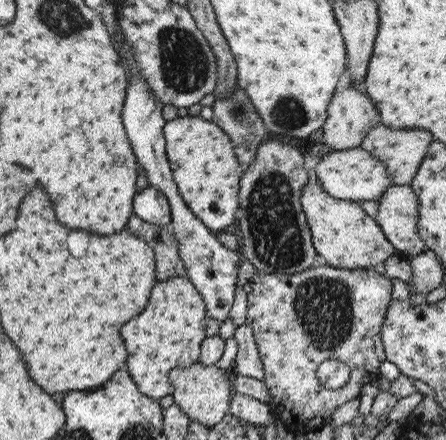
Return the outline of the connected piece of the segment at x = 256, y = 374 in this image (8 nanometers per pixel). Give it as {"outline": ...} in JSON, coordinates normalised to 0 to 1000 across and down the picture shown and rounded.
{"outline":[[[545,734],[540,741],[531,741],[525,755],[522,766],[531,784],[531,802],[522,816],[522,823],[527,823],[525,843],[531,845],[531,852],[587,866],[592,845],[570,782],[563,745]]]}

